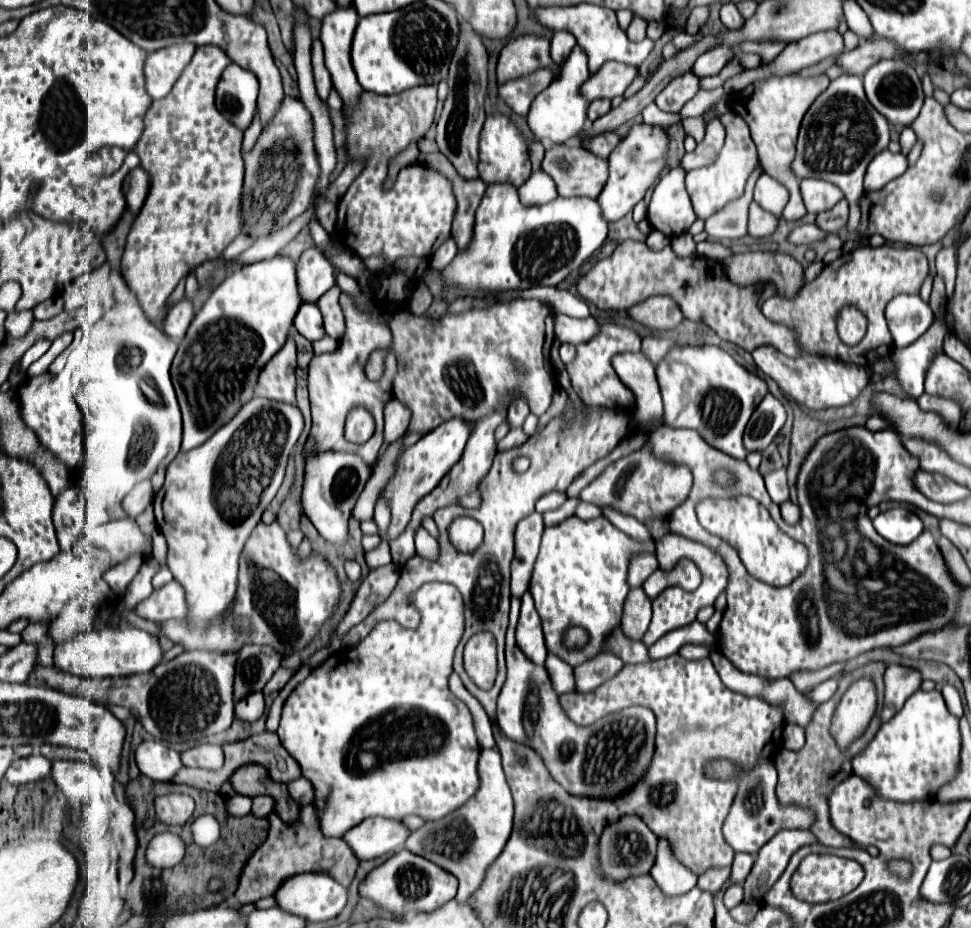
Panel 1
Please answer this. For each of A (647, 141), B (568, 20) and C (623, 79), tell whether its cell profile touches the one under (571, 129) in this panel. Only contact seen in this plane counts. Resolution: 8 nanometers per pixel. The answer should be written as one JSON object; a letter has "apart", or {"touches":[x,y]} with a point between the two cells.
{"A":"apart","B":{"touches":[586,57]},"C":{"touches":[579,89]}}

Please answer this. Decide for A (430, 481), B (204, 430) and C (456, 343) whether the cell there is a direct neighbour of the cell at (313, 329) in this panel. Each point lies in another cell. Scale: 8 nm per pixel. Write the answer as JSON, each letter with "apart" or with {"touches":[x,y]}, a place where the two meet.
{"A":"apart","B":{"touches":[295,315]},"C":"apart"}

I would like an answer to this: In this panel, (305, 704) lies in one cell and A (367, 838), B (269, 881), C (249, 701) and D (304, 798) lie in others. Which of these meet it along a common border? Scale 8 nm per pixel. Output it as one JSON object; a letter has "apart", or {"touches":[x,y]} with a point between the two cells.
{"A":{"touches":[368,818]},"B":{"touches":[320,828]},"C":"apart","D":{"touches":[312,787]}}

